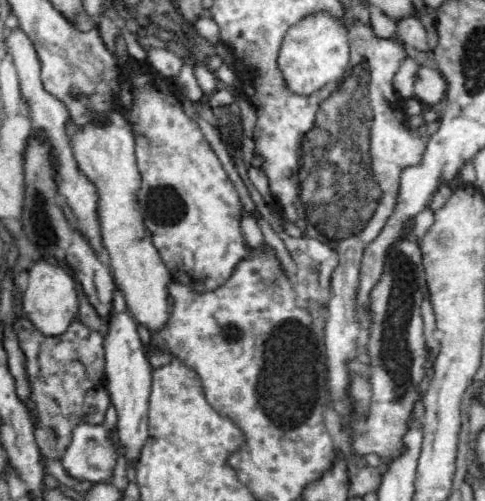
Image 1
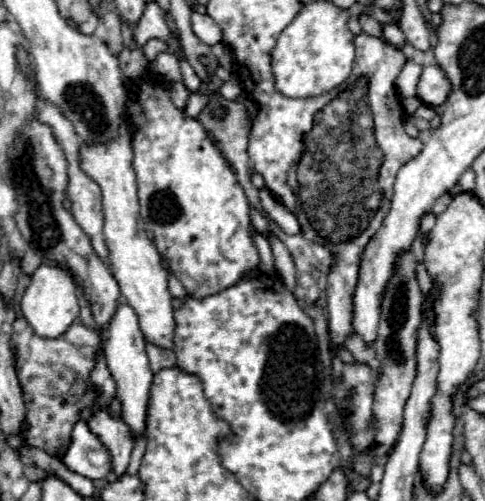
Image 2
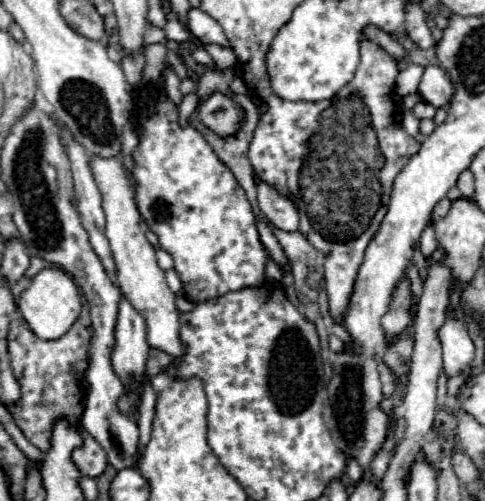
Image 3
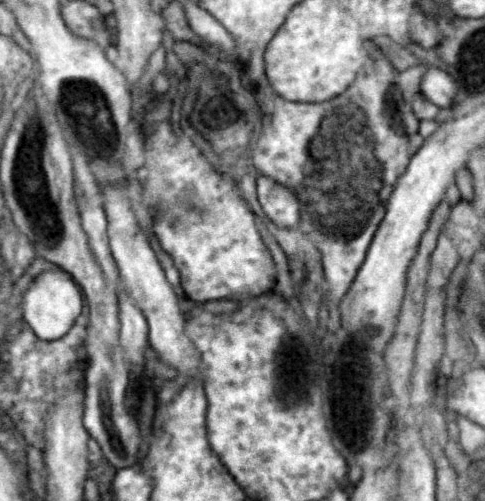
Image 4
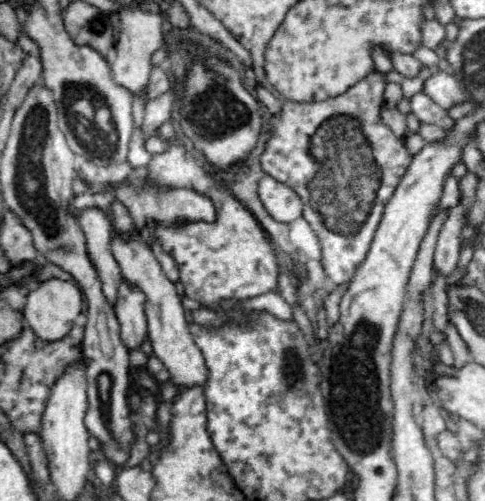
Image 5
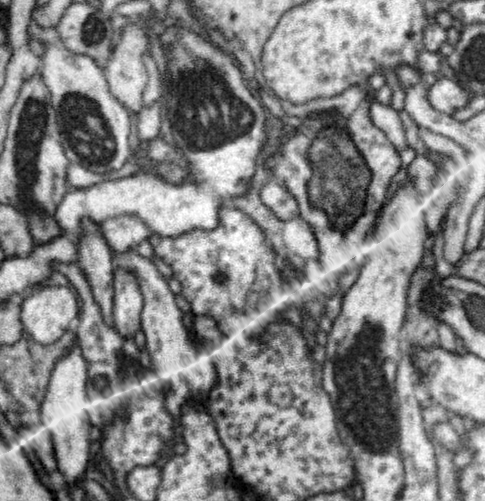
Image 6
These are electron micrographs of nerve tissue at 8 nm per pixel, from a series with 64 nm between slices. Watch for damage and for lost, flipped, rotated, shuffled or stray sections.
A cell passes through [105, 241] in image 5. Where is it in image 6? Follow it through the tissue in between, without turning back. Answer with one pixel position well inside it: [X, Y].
[95, 261]

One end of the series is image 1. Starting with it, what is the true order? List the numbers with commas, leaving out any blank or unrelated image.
1, 2, 3, 4, 5, 6

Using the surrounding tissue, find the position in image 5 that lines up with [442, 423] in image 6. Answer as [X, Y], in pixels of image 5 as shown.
[437, 426]

